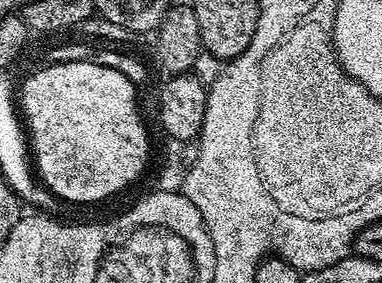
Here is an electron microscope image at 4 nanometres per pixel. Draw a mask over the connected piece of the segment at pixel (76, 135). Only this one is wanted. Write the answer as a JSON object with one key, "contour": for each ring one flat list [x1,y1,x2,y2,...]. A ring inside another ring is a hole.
{"contour":[[49,63,42,71,35,72,22,87,20,84,19,107,27,124,35,171,40,182,58,200,97,203,131,186,140,177,149,159,149,135,137,112,137,93,138,88,123,74,103,65,89,63]]}

